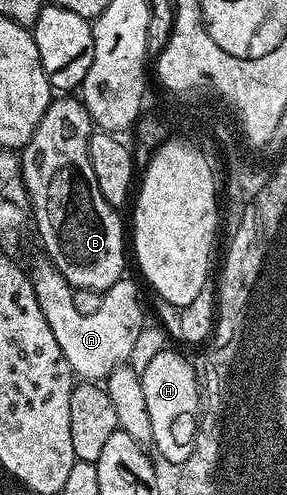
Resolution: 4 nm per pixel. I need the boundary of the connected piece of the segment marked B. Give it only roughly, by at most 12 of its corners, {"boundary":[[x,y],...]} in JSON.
{"boundary":[[78,97],[21,148],[45,258],[71,287],[123,278],[128,239],[100,193]]}

